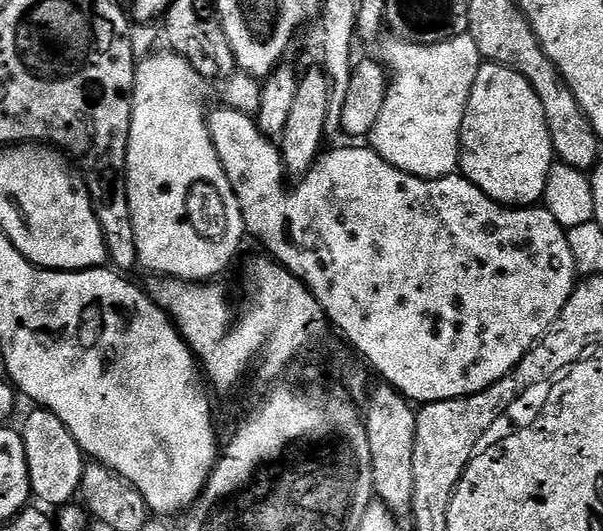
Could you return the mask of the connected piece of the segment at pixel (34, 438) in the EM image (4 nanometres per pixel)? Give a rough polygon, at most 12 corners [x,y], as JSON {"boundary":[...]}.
{"boundary":[[40,407],[19,429],[32,496],[80,494],[87,458],[59,415]]}

